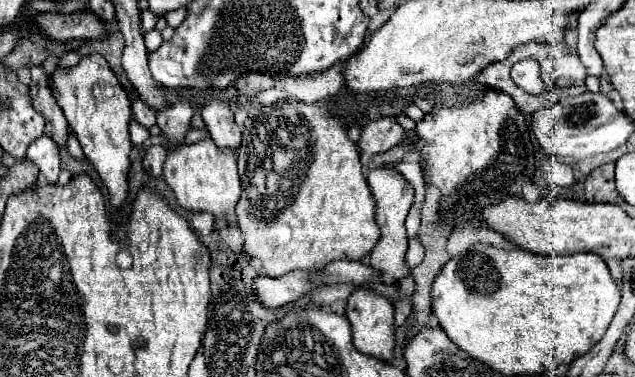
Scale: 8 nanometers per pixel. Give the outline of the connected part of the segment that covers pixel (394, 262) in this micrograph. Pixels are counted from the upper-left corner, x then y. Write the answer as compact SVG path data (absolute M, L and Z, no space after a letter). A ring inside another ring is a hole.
M381 164L367 170L367 184L375 198L375 218L381 228L381 238L377 246L371 250L369 262L375 270L383 270L383 284L397 284L399 278L409 274L409 266L405 264L407 252L407 234L405 234L405 218L413 204L413 186L403 178L401 172L393 164Z

